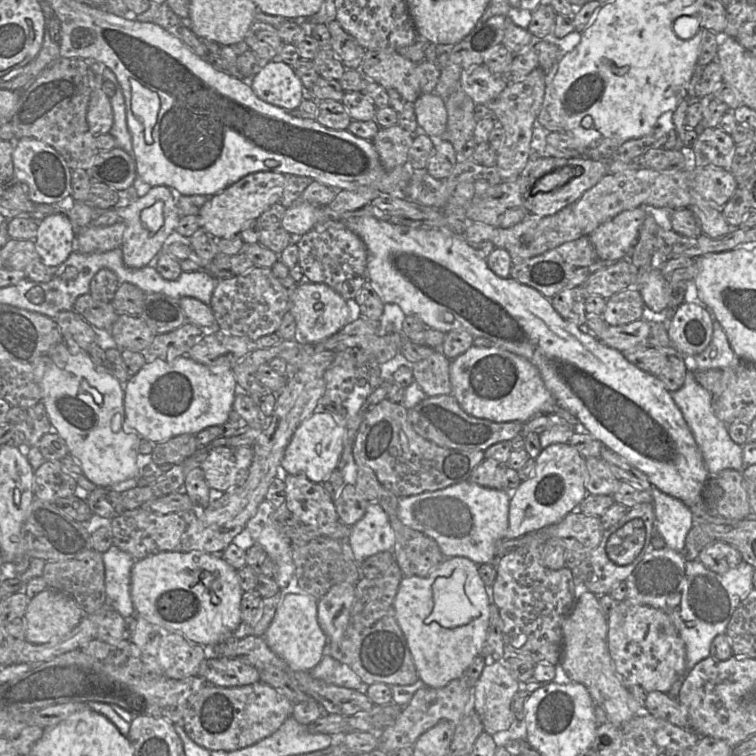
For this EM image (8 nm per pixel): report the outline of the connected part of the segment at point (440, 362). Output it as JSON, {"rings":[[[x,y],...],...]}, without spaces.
{"rings":[[[440,350],[412,364],[415,381],[427,397],[451,394],[450,365],[451,360]]]}

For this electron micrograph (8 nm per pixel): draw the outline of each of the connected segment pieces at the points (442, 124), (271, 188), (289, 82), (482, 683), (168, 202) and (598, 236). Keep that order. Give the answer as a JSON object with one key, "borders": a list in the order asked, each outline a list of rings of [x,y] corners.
{"borders":[[[[435,92],[421,94],[412,104],[419,130],[428,136],[440,136],[447,127],[447,110]]],[[[271,171],[256,172],[243,177],[221,193],[208,197],[198,216],[203,232],[215,239],[240,235],[247,223],[257,220],[273,204],[281,203],[285,184],[285,176],[282,174]]],[[[281,60],[267,62],[250,85],[258,98],[288,112],[294,112],[304,99],[301,80],[293,68]]],[[[489,661],[473,688],[473,707],[491,736],[507,731],[514,719],[512,701],[518,691],[518,683],[502,661]]],[[[166,186],[151,187],[145,196],[138,197],[127,207],[118,208],[116,211],[125,223],[120,247],[124,264],[132,269],[150,265],[163,250],[166,240],[178,226],[178,208],[170,188]]],[[[645,207],[625,210],[598,226],[589,235],[597,255],[607,262],[628,256],[647,213]]]]}

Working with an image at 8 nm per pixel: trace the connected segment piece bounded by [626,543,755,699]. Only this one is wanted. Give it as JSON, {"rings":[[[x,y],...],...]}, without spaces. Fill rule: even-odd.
{"rings":[[[650,543],[644,557],[626,579],[626,599],[664,611],[685,644],[685,672],[667,692],[671,698],[678,698],[687,672],[710,656],[713,639],[719,634],[726,634],[733,612],[754,589],[754,569],[742,560],[726,573],[717,574],[707,569],[698,559],[687,560],[681,552],[667,546],[652,547]]]}

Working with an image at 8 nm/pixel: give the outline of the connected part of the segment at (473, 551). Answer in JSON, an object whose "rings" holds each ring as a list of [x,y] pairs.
{"rings":[[[469,480],[398,500],[401,522],[432,538],[444,558],[465,557],[478,566],[495,563],[497,570],[496,545],[505,539],[508,529],[510,496],[505,491],[483,487]]]}

